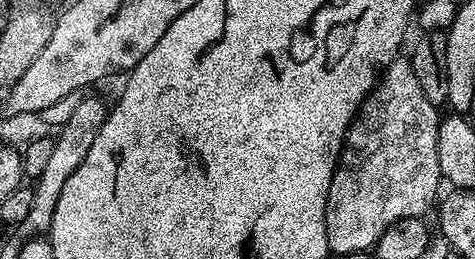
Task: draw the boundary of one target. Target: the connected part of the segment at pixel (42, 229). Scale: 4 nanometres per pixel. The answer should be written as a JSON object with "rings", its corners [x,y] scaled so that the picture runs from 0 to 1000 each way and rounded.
{"rings":[[[177,367],[171,398],[162,398],[162,413],[154,413],[154,444],[145,444],[145,459],[122,502],[124,529],[118,525],[112,541],[95,653],[86,656],[82,683],[72,703],[69,803],[36,876],[42,919],[80,919],[84,907],[105,903],[112,815],[120,799],[120,768],[128,768],[137,691],[145,691],[145,676],[154,676],[154,660],[162,660],[162,645],[171,645],[179,598],[187,598],[187,568],[196,568],[196,537],[204,537],[204,506],[213,506],[213,475],[221,475],[227,432],[227,394],[221,398],[213,378],[189,375],[189,367]]]}

